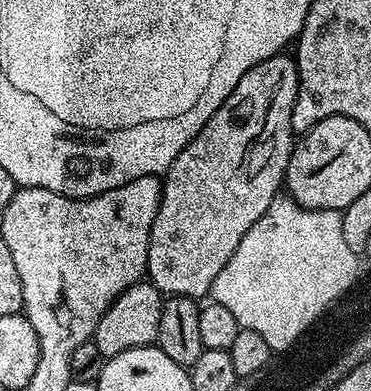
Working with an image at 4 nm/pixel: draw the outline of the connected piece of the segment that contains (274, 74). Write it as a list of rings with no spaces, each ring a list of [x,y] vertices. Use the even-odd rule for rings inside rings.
[[[285,52],[276,54],[250,68],[239,84],[235,84],[215,116],[211,116],[191,144],[175,156],[171,168],[163,175],[159,212],[155,224],[151,224],[147,271],[148,281],[162,295],[204,299],[213,287],[215,276],[223,270],[223,264],[227,264],[235,248],[239,248],[239,240],[243,240],[259,216],[263,216],[278,197],[289,154],[295,145],[291,112],[297,99],[297,63],[287,55]]]

